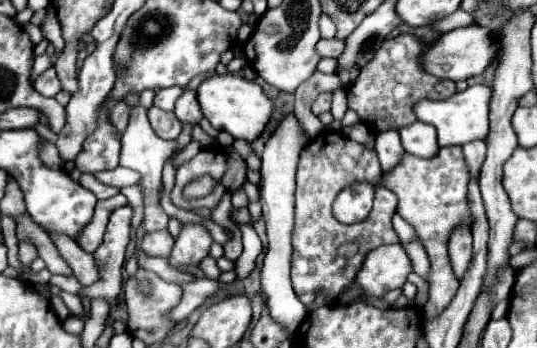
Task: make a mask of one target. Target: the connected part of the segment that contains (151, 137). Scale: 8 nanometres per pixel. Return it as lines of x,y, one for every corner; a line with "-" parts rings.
128,95
124,99
130,107
132,107
132,113
130,113
130,121
128,121
128,127
122,135
122,153
120,153
120,165
122,167
128,167
128,169
134,169
136,173
140,173
140,189
142,189
142,195
144,195
144,221
142,221
142,227
146,229
146,233
152,233
152,231
158,231
158,229
166,229
168,225
168,215
164,213
162,205
160,205
160,189
162,189
162,167
166,163
166,159
178,149
178,147
184,147
186,143
190,143
192,139
192,129
194,125
185,123
182,127
182,133
176,140
164,140
160,139
154,129
150,127
148,123
148,117
146,117
146,109
140,107
138,103
138,95

